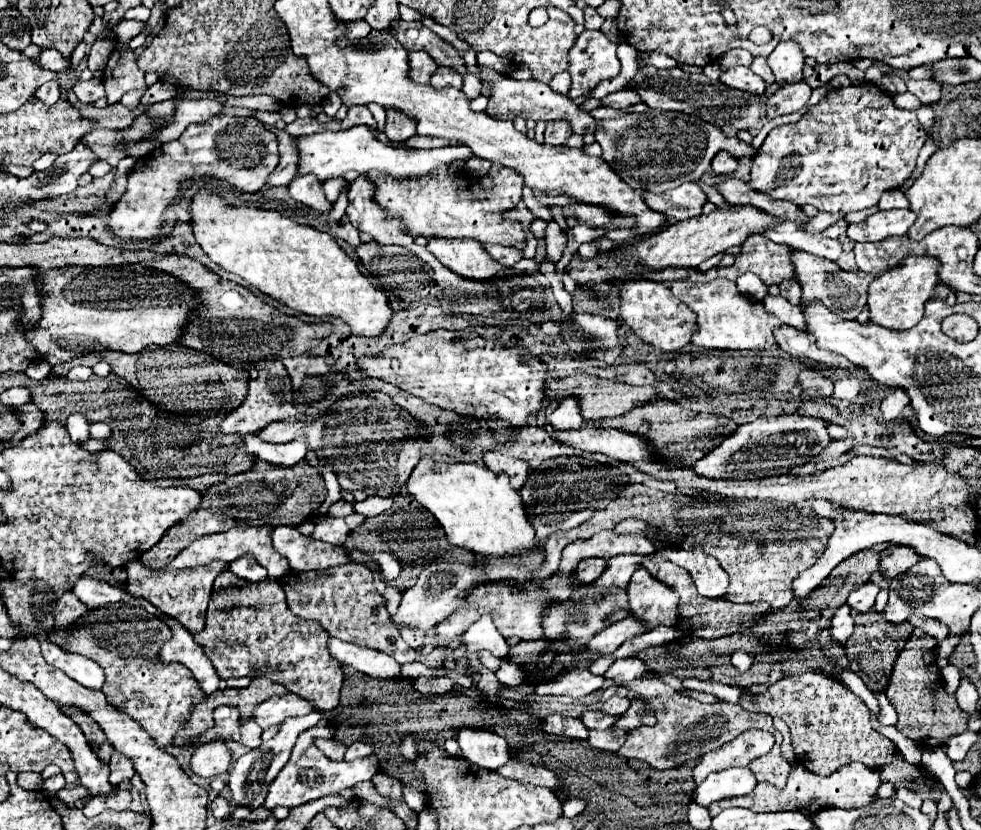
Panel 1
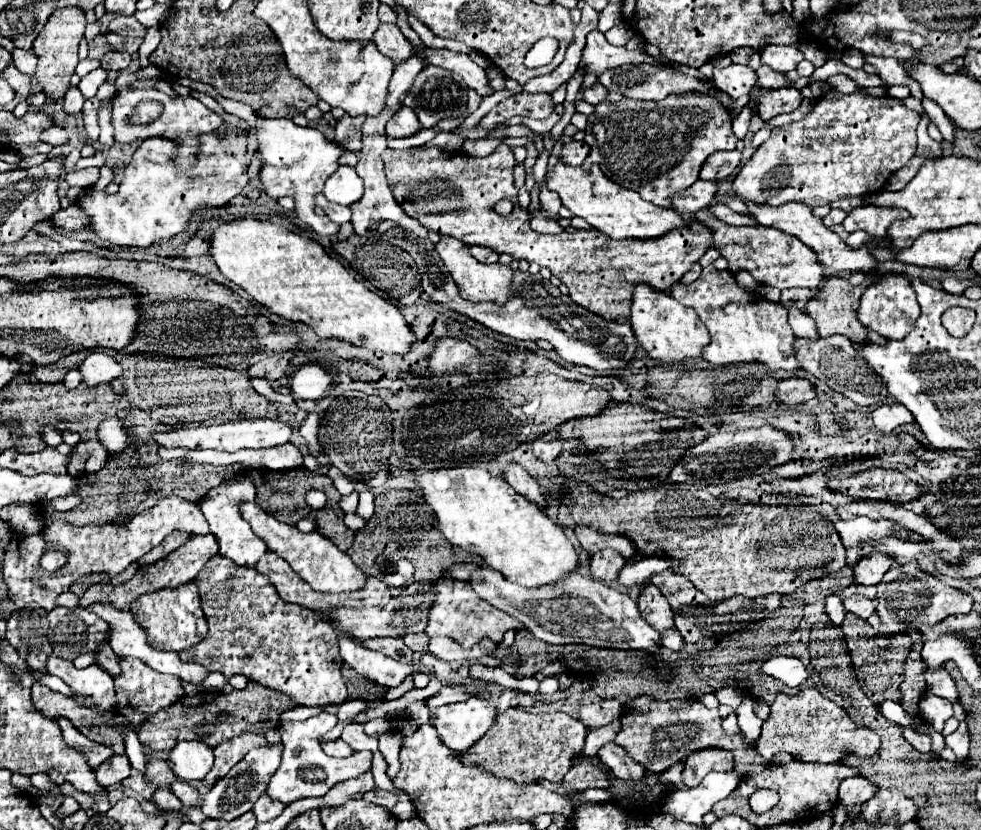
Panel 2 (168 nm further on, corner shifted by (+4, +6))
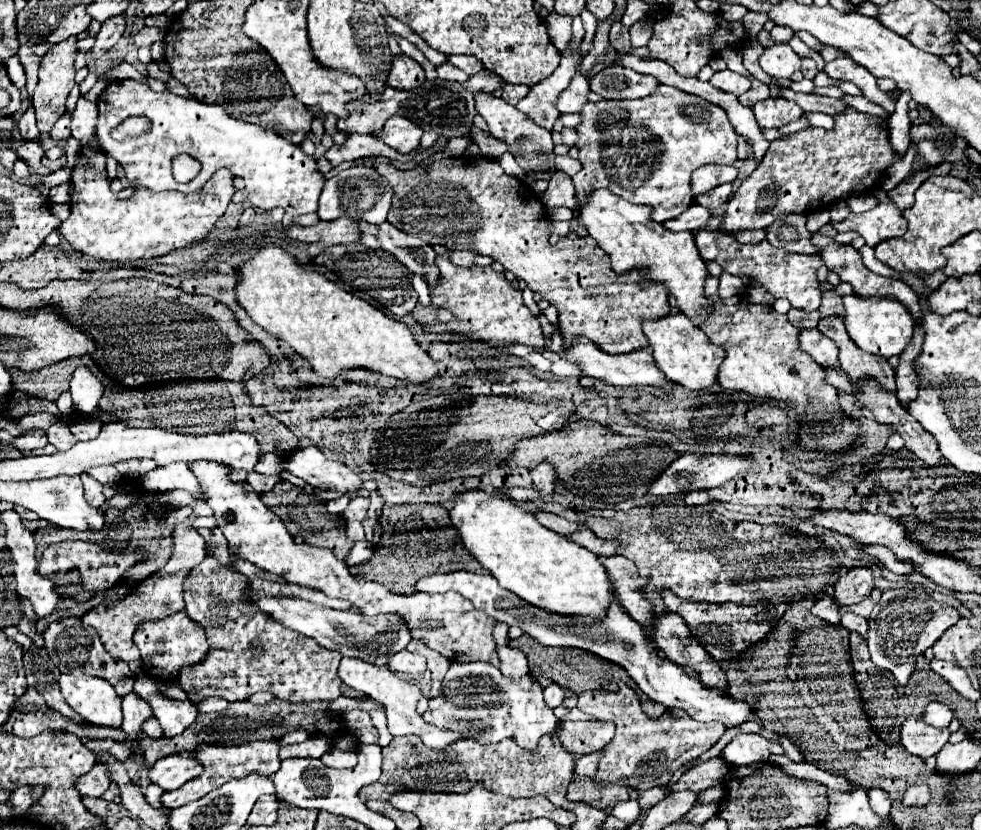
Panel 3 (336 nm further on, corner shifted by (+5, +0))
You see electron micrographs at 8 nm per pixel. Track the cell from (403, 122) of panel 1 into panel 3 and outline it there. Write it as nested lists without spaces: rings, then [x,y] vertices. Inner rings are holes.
[[[390,117],[380,131],[380,139],[400,153],[414,151],[420,145],[420,137],[422,129],[418,129],[418,125],[414,125],[406,117]]]

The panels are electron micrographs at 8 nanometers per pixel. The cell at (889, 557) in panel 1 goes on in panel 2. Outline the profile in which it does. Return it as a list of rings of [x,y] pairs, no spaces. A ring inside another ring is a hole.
[[[873,551],[871,555],[863,557],[857,561],[855,569],[853,569],[853,577],[857,585],[877,585],[881,583],[883,575],[891,569],[891,565],[895,563],[893,557]]]

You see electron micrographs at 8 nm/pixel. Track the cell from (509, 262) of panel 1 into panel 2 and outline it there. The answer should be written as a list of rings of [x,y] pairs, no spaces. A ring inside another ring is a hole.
[[[469,247],[469,253],[481,263],[497,263],[497,259],[499,259],[499,255],[495,251],[485,249],[485,247]]]

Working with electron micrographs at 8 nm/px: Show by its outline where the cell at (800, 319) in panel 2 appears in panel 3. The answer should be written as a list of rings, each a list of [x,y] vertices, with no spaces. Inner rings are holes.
[[[802,329],[798,339],[800,339],[800,347],[806,353],[810,353],[818,365],[840,367],[836,343],[830,341],[826,335],[822,335],[818,329]]]

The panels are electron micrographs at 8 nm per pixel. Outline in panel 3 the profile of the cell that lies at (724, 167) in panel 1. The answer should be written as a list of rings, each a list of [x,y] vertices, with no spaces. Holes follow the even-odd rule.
[[[704,165],[702,169],[696,169],[694,171],[694,177],[692,177],[692,191],[694,195],[700,195],[700,193],[706,193],[722,183],[732,183],[738,175],[738,169],[734,165]]]

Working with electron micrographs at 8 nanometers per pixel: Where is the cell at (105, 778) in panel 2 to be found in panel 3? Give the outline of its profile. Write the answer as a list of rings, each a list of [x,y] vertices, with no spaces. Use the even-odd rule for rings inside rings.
[[[96,763],[84,777],[80,777],[76,781],[76,787],[78,787],[80,795],[86,795],[86,797],[102,797],[102,793],[108,791],[110,783],[112,783],[112,777],[110,777],[108,765]]]

